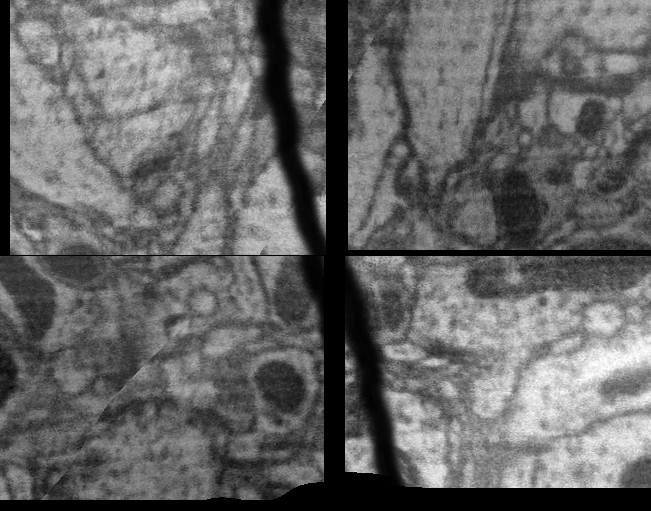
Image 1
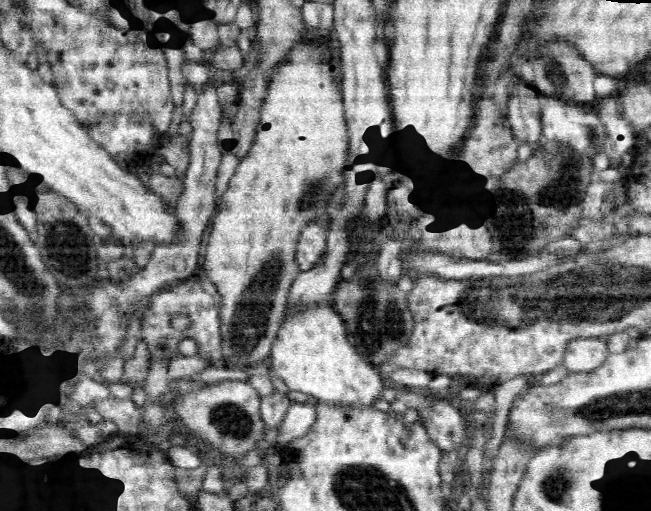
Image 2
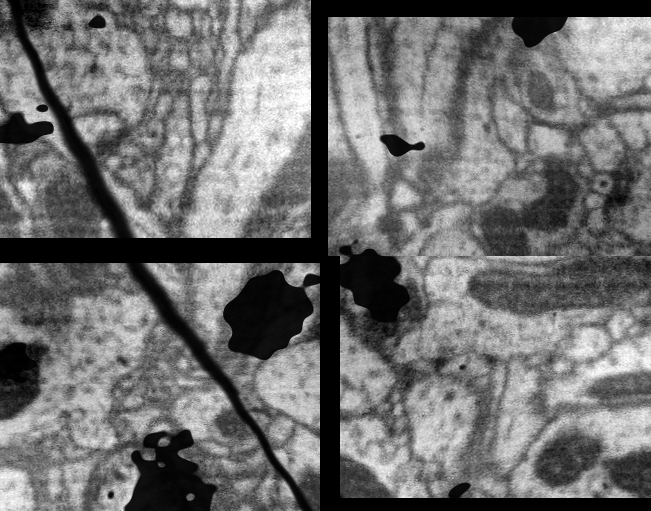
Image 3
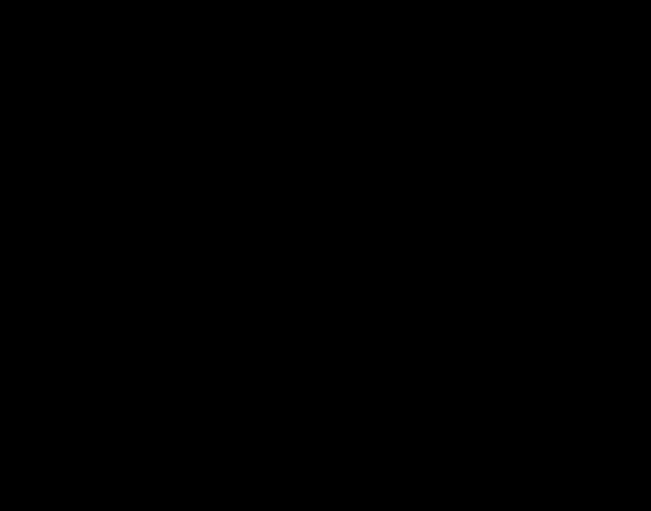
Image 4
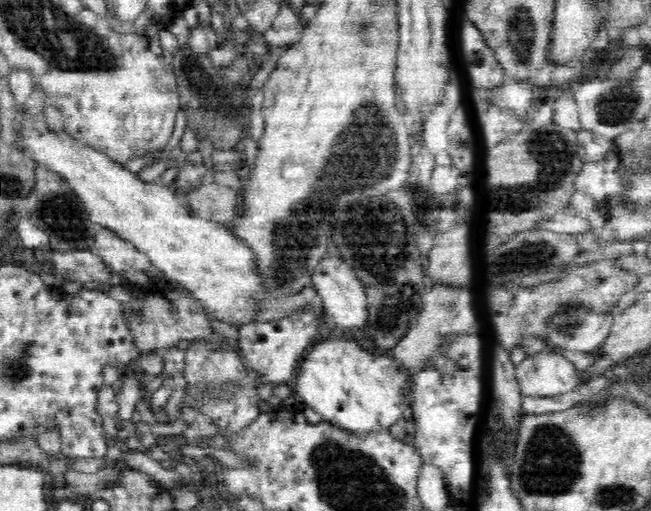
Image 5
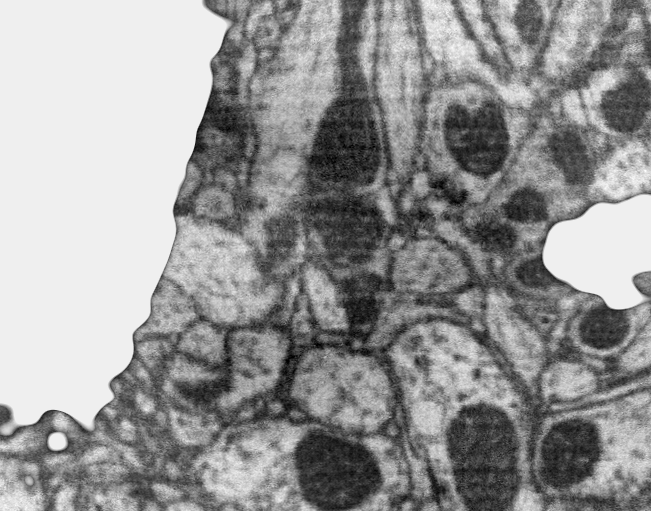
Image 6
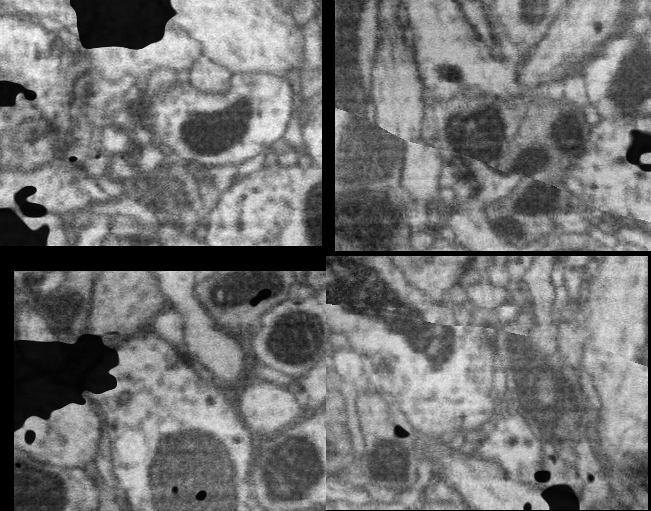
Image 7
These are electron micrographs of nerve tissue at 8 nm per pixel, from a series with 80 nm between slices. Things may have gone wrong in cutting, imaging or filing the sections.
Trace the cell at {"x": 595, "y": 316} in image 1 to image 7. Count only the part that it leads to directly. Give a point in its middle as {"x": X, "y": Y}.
{"x": 265, "y": 408}

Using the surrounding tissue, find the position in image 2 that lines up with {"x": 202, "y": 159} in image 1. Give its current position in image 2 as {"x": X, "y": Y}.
{"x": 185, "y": 158}

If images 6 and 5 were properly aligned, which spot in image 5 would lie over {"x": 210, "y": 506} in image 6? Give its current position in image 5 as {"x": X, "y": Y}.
{"x": 226, "y": 509}

